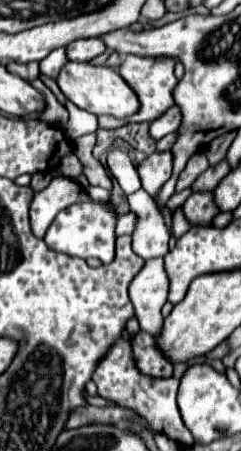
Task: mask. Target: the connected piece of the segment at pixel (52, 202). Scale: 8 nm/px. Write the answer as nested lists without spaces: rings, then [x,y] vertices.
[[[57,176],[53,178],[43,190],[35,192],[31,204],[29,204],[29,220],[31,220],[31,232],[37,238],[43,238],[49,222],[67,206],[75,202],[91,200],[85,190],[71,178]]]

